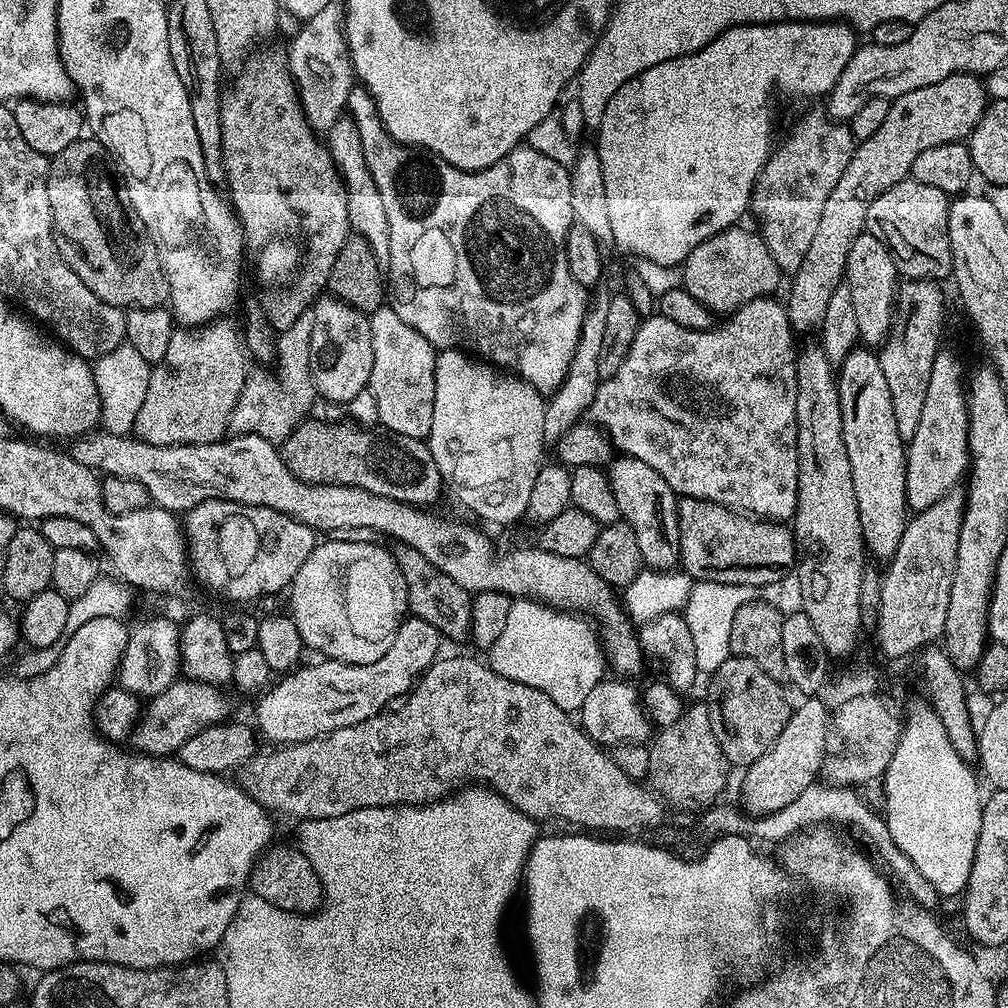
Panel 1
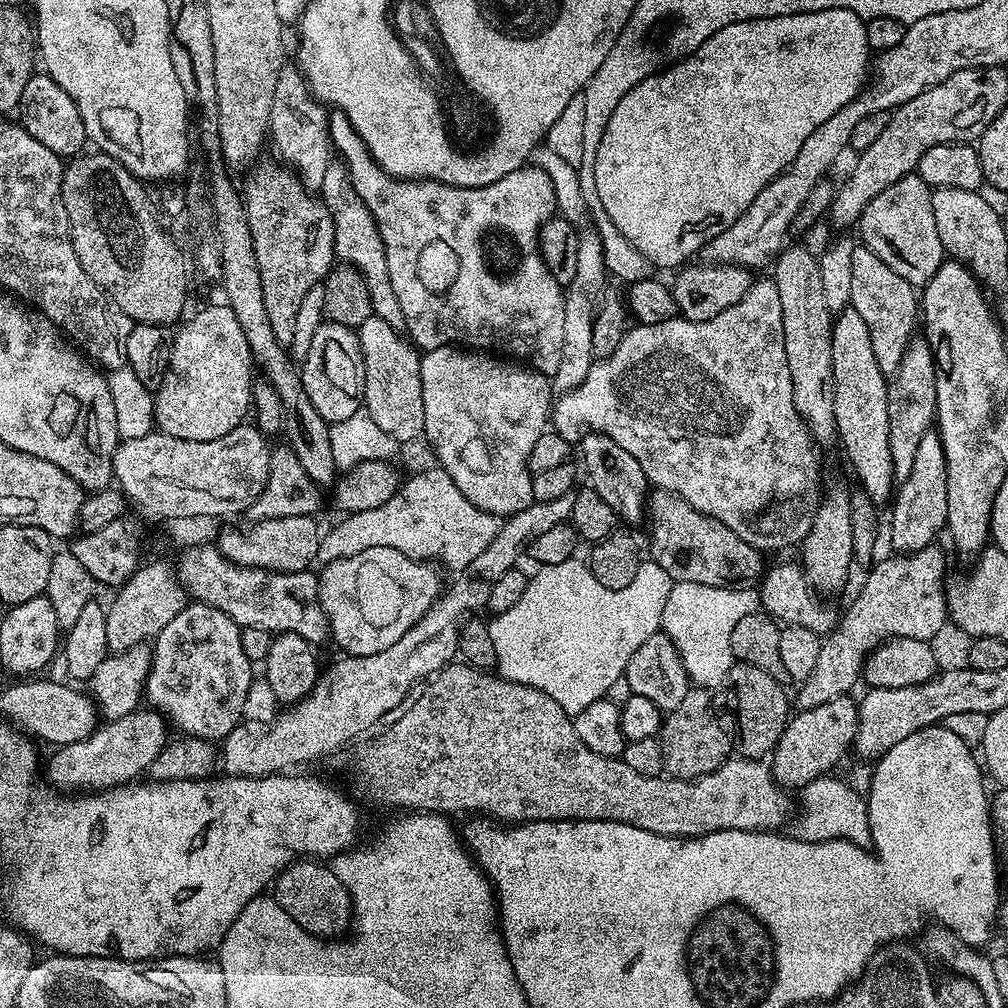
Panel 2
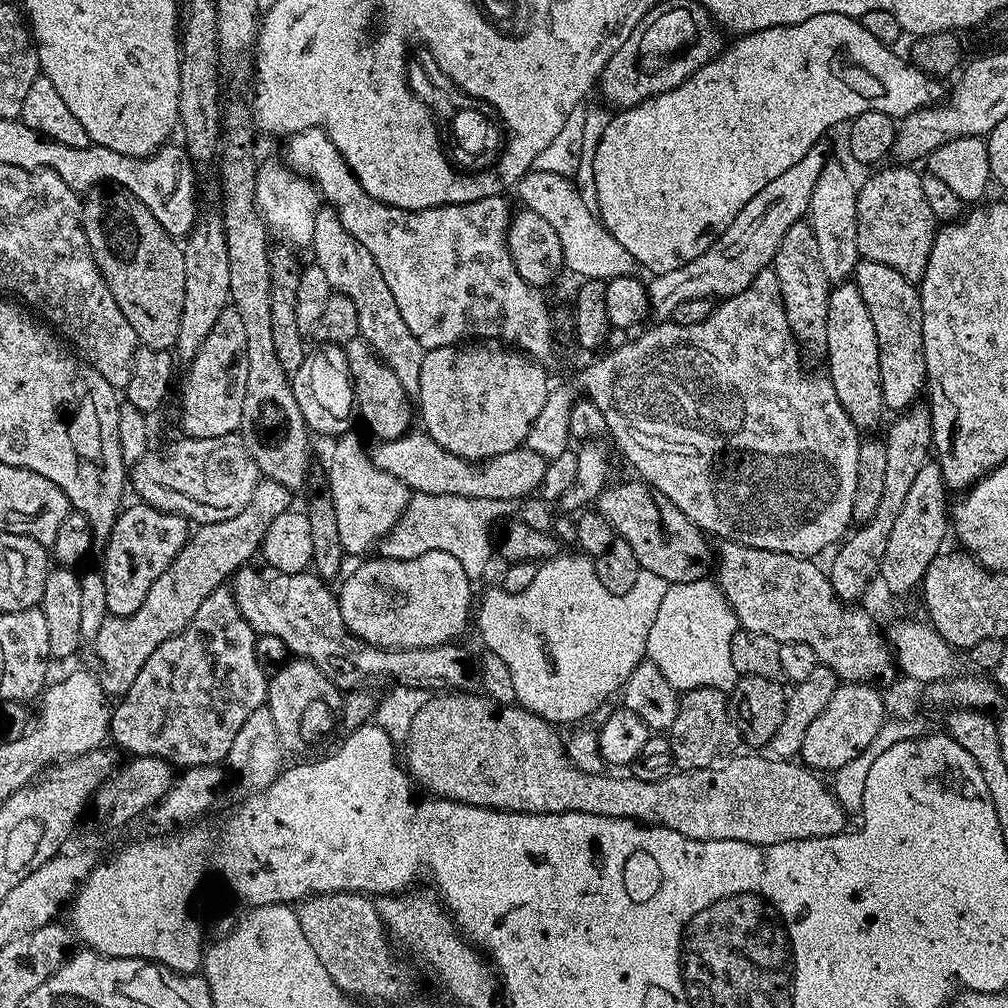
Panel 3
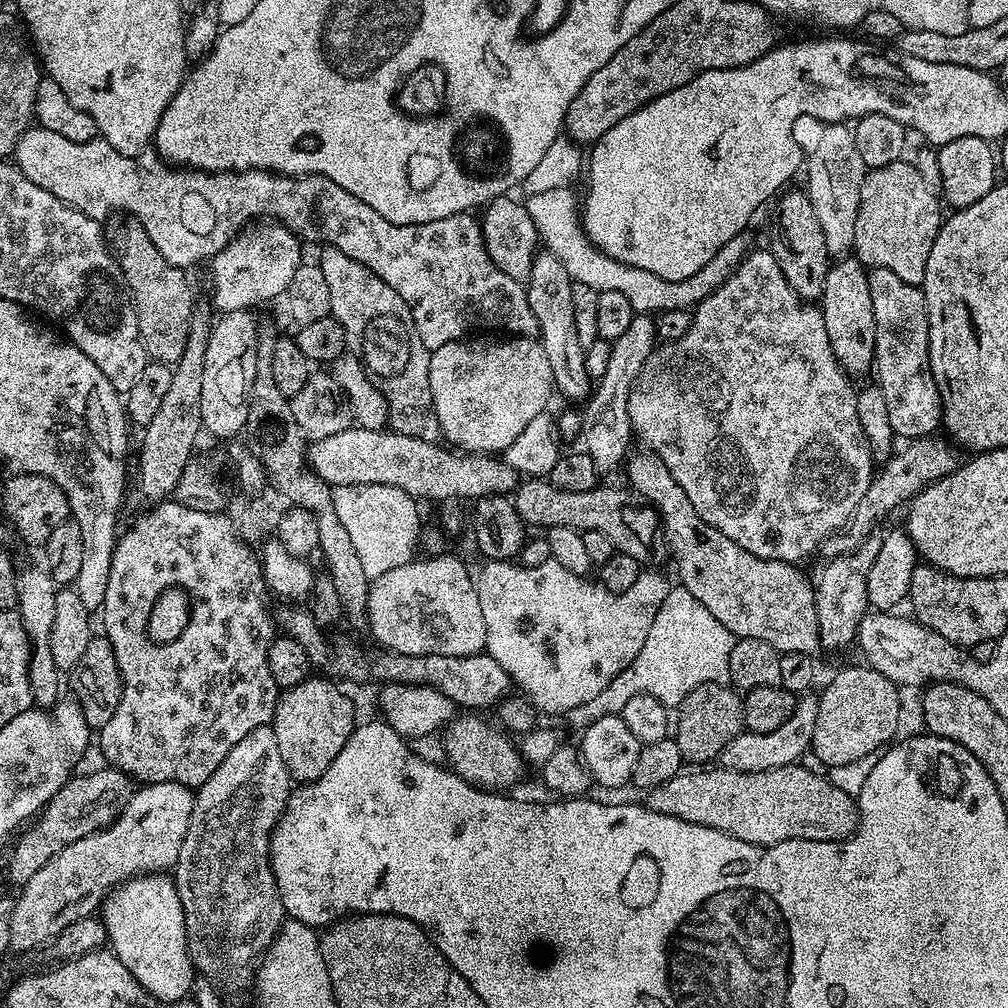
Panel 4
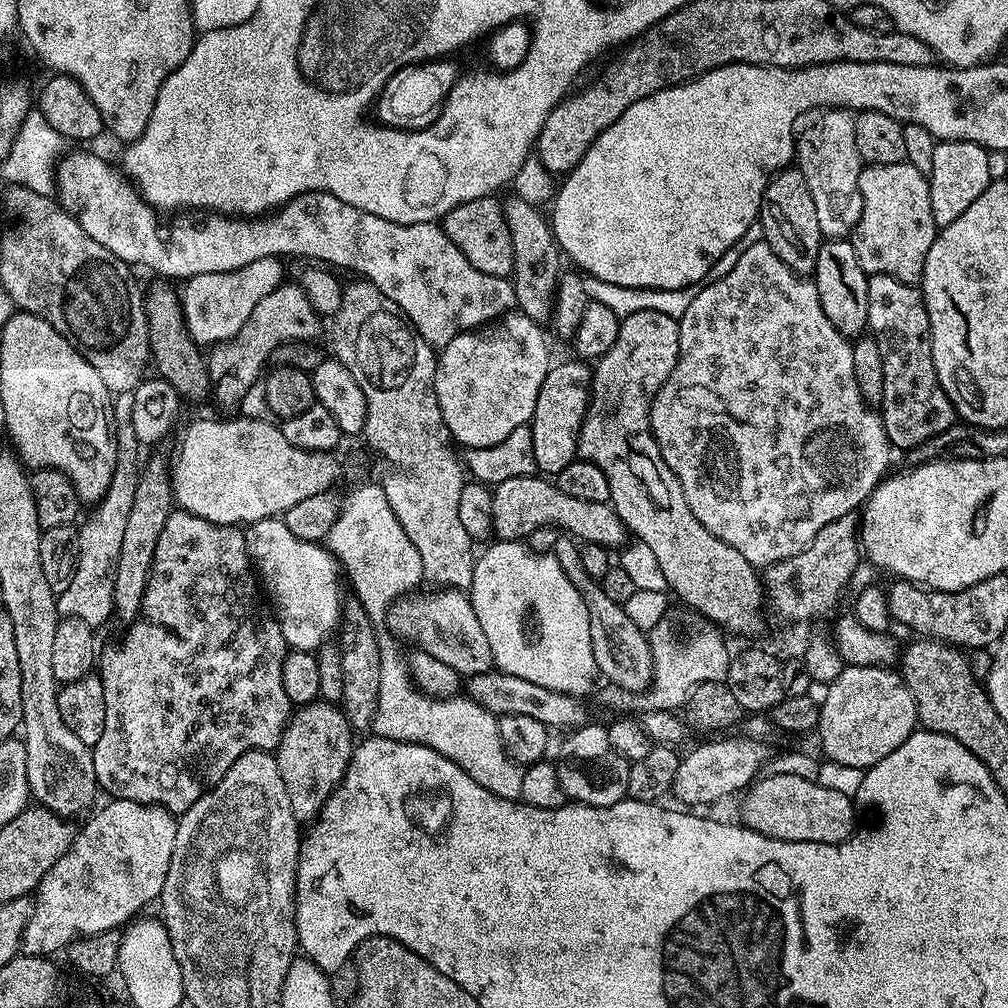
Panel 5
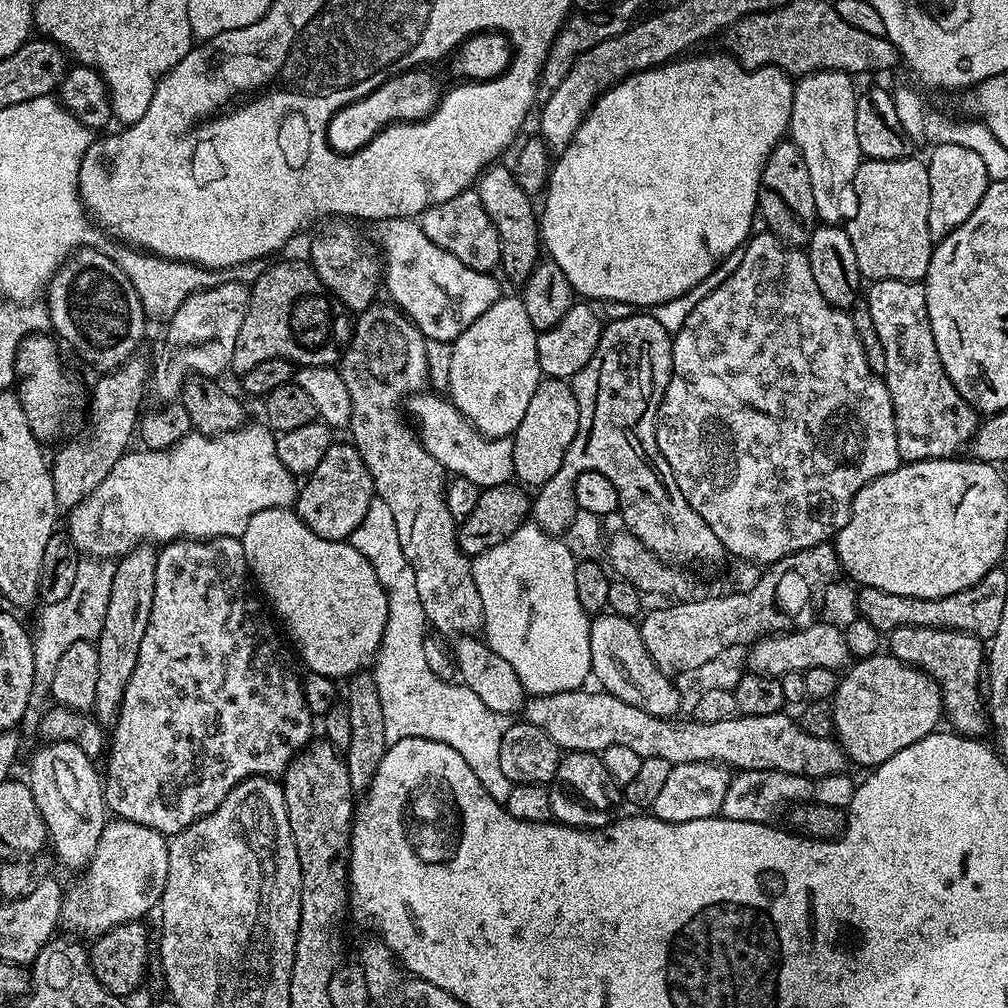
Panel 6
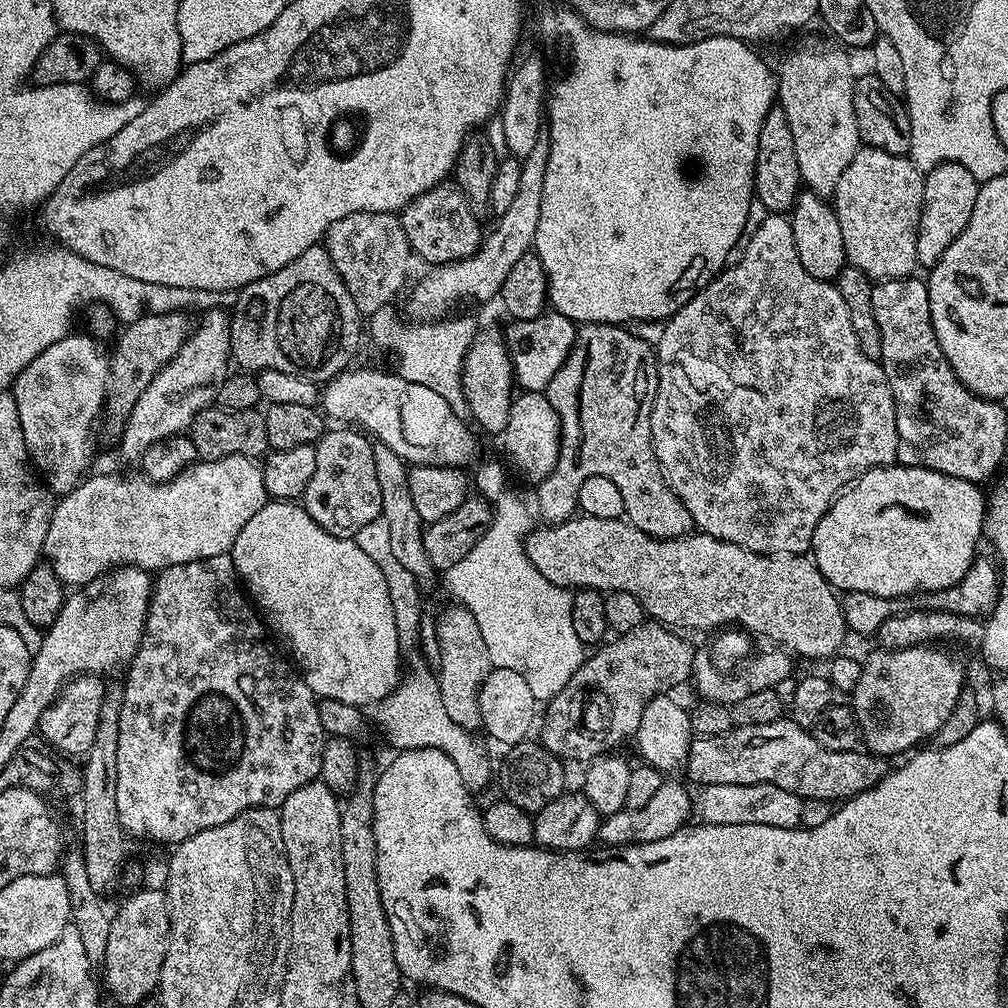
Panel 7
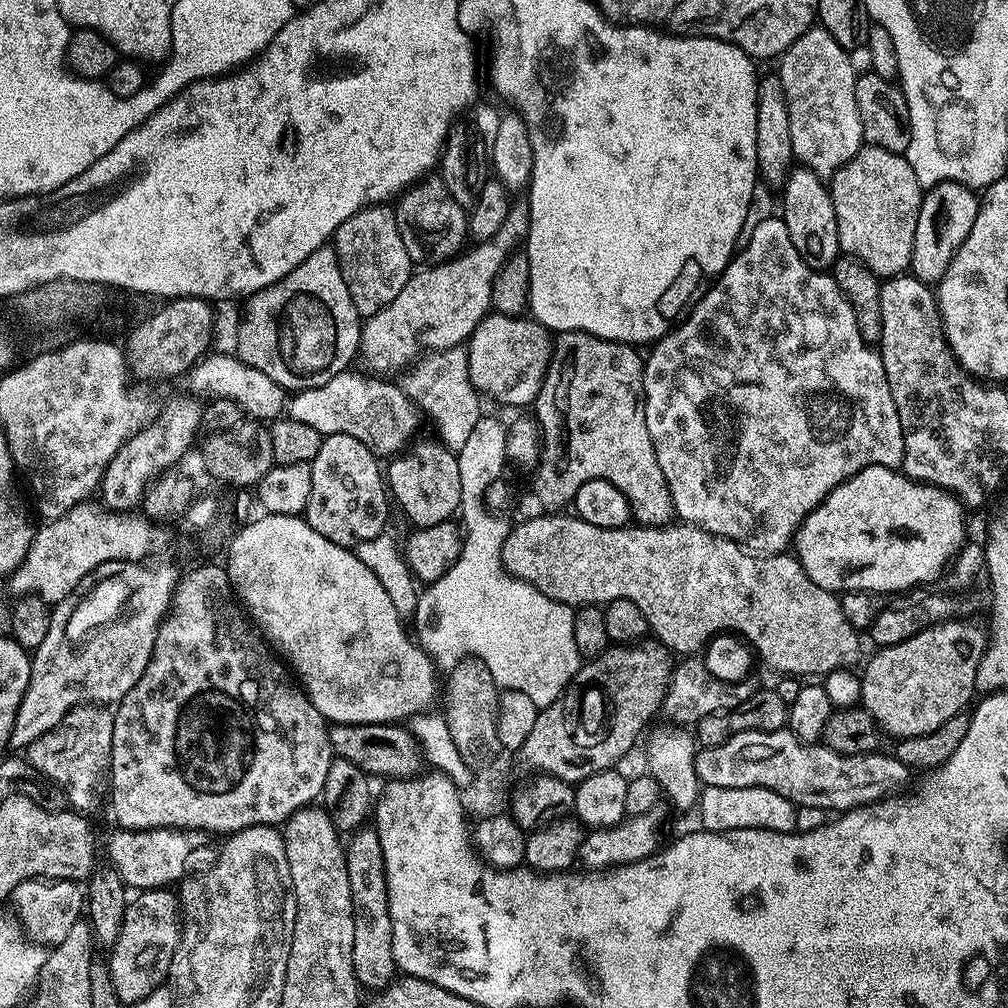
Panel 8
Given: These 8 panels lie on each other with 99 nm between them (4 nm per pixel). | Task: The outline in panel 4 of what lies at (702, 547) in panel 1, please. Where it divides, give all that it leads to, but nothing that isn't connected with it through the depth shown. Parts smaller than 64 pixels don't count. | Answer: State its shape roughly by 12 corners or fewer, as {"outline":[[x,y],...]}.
{"outline":[[547,479],[515,489],[540,530],[606,534],[648,566],[666,552],[660,516],[616,488],[573,494]]}

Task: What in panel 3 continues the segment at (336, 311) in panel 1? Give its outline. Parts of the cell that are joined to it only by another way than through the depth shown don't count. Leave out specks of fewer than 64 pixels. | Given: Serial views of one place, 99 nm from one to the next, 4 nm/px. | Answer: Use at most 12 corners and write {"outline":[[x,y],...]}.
{"outline":[[339,344],[309,351],[291,373],[313,433],[353,431],[356,388]]}

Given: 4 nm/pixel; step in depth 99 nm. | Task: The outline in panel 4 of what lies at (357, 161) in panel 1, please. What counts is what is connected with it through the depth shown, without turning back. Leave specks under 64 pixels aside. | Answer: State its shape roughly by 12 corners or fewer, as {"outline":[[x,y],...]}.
{"outline":[[331,246],[331,316],[387,427],[437,443],[430,350],[410,306]]}

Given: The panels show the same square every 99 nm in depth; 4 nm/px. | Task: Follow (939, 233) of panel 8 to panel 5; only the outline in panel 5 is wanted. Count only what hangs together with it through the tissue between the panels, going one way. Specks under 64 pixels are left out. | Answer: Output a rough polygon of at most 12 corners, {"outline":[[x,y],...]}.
{"outline":[[942,140],[928,171],[937,229],[992,183],[989,149]]}

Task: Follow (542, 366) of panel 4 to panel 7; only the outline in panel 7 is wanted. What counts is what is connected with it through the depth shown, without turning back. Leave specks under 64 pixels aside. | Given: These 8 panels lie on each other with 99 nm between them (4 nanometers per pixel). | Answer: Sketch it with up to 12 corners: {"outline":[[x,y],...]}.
{"outline":[[480,330],[461,374],[468,412],[507,426],[514,369],[505,341]]}

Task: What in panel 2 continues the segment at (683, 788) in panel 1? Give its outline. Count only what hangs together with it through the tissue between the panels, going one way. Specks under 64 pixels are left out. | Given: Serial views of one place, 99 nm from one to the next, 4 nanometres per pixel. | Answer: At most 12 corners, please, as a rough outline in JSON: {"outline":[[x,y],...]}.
{"outline":[[693,687],[663,717],[664,772],[697,780],[724,765],[730,736],[713,693]]}

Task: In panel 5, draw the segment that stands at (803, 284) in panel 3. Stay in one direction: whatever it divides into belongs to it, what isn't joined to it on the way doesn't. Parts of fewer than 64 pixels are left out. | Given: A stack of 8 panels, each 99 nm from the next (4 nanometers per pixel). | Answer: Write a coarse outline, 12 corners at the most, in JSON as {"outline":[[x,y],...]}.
{"outline":[[799,167],[768,181],[763,243],[797,274],[815,273],[822,243]]}

